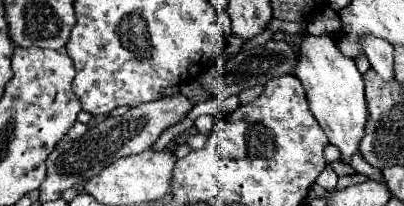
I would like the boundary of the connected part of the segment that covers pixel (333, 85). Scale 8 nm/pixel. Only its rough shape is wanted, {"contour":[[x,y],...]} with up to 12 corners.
{"contour":[[328,35],[292,71],[350,163],[368,121],[364,79]]}

